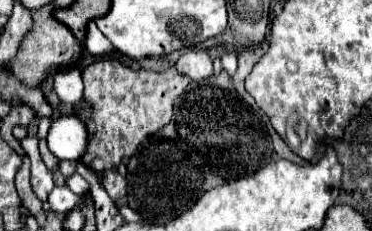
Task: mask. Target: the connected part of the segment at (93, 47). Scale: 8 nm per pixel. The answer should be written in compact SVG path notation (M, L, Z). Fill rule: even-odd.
M95 21L89 23L87 27L87 39L85 39L85 47L91 55L97 55L97 57L105 57L105 55L111 55L115 53L113 49L113 43L97 29Z

